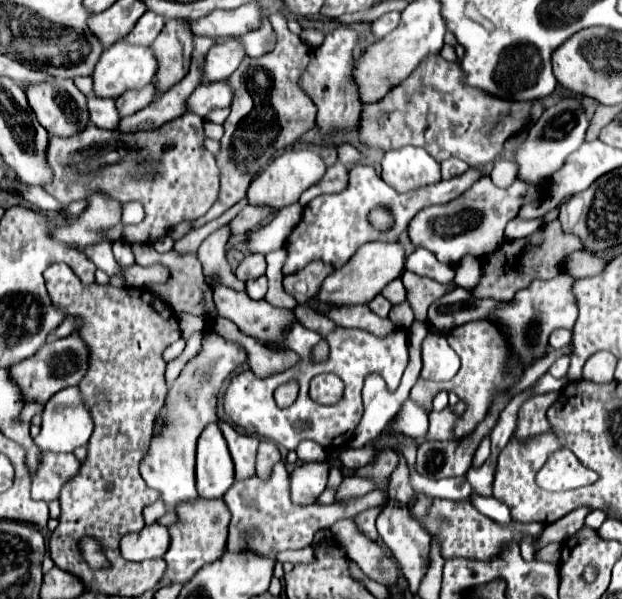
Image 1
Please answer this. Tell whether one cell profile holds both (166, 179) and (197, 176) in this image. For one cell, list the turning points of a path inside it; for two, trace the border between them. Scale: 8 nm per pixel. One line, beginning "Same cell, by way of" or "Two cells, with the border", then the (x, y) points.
Same cell, by way of (198, 167)

